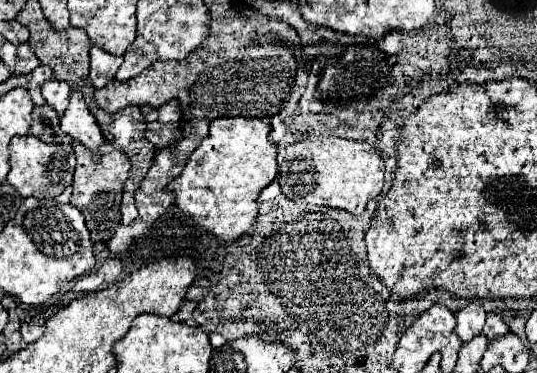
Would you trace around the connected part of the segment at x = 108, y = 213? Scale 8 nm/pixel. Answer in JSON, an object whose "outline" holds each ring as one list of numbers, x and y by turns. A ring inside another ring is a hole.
{"outline":[[73,144,75,148,75,156,77,156,77,168,75,168,75,176,73,176,73,196,71,196,71,204,77,206,81,210,81,214,85,216,85,224,91,232,91,240,95,244,103,244,107,246,111,240,111,234,115,234,117,224,121,222,121,192,123,192,123,182,127,180,127,172,131,168,129,158,113,148,111,144,103,144,97,150,89,150,83,148,83,144]]}

